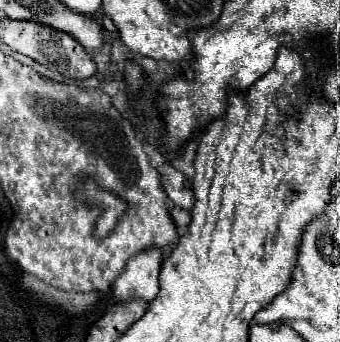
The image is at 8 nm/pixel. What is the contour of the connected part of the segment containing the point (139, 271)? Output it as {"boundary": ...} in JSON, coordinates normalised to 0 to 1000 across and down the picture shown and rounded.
{"boundary":[[[444,722],[374,763],[356,804],[326,827],[326,857],[338,880],[362,874],[426,874],[447,880],[468,857],[468,801],[479,763],[479,734]]]}

